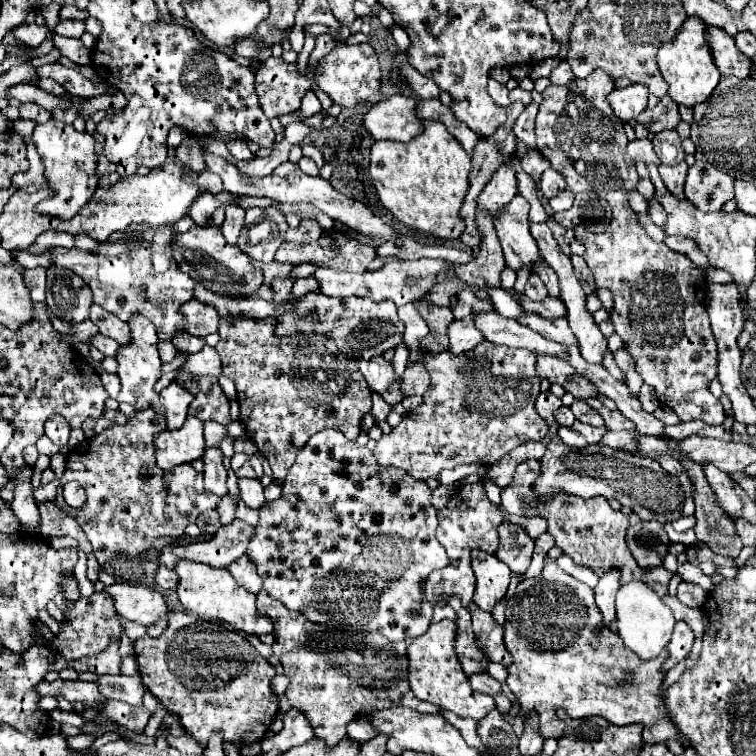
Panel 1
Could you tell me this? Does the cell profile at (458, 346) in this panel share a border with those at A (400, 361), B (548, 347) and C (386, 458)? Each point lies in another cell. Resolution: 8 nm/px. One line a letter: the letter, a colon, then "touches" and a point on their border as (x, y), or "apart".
A: apart
B: touches (477, 327)
C: touches (467, 351)

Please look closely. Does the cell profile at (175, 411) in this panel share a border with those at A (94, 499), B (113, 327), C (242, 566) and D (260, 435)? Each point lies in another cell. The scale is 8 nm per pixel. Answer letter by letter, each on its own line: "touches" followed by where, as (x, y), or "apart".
A: touches (165, 420)
B: apart
C: apart
D: apart

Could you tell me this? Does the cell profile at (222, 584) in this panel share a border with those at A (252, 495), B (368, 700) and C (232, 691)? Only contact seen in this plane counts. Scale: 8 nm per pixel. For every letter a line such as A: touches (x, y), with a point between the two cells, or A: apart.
A: apart
B: touches (263, 613)
C: touches (189, 612)

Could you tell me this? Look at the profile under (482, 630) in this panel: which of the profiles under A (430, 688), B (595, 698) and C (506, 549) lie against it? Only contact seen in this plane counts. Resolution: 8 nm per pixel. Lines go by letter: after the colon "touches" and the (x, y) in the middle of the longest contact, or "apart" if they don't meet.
A: apart
B: touches (506, 647)
C: apart

